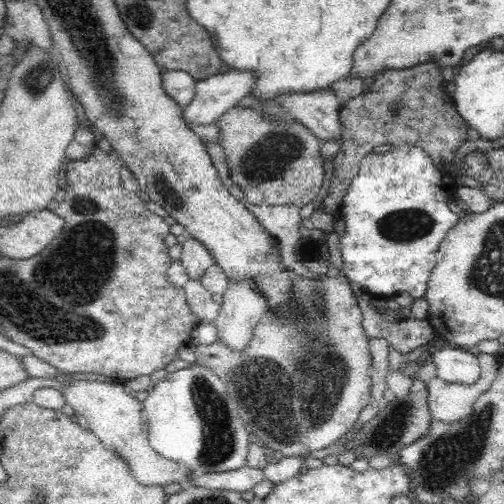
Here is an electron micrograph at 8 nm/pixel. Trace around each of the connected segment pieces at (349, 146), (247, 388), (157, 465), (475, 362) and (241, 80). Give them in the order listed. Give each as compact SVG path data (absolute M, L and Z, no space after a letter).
M427 61L400 70L380 70L374 74L370 88L360 96L350 98L341 107L341 149L332 160L334 183L329 186L322 203L325 212L335 217L338 215L346 189L358 174L360 160L381 144L422 147L438 169L450 173L454 154L460 144L469 139L469 135L466 134L463 119L455 109L453 97L444 90L442 69L434 61Z
M330 264L330 270L321 275L320 280L297 276L293 282L293 298L297 300L298 322L288 322L286 318L276 318L276 315L272 313L262 315L260 322L255 326L253 339L249 342L247 349L242 350L242 353L234 353L230 346L218 341L214 341L211 345L198 345L195 348L196 363L210 369L211 372L222 379L222 382L226 383L233 401L240 406L241 419L252 431L253 439L263 445L268 452L280 457L304 456L310 454L310 452L322 450L326 446L330 446L332 442L337 442L338 438L344 437L346 432L349 432L356 423L362 408L370 402L370 387L372 384L370 374L372 355L370 355L368 348L368 337L364 335L364 329L361 325L362 313L356 299L354 299L354 293L350 289L350 285L344 279L344 275L333 264Z
M88 378L68 380L58 391L64 397L64 404L71 406L73 414L80 417L81 422L95 434L101 444L126 461L140 485L165 487L174 482L188 484L191 473L180 470L174 462L159 455L151 447L142 429L144 414L140 397L126 391L123 385Z
M454 346L436 348L427 359L435 363L438 378L446 383L462 385L467 391L473 390L483 367L482 359L476 352Z
M224 70L195 84L193 100L182 107L187 126L214 123L222 113L234 107L238 99L246 97L254 86L252 73Z

